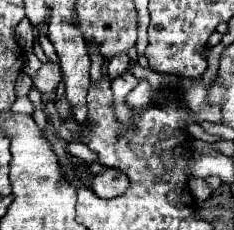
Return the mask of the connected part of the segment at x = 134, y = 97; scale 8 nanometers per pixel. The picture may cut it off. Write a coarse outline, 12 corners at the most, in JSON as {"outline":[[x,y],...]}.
{"outline":[[139,79],[135,89],[127,95],[131,107],[145,107],[151,103],[155,89],[147,79]]}

